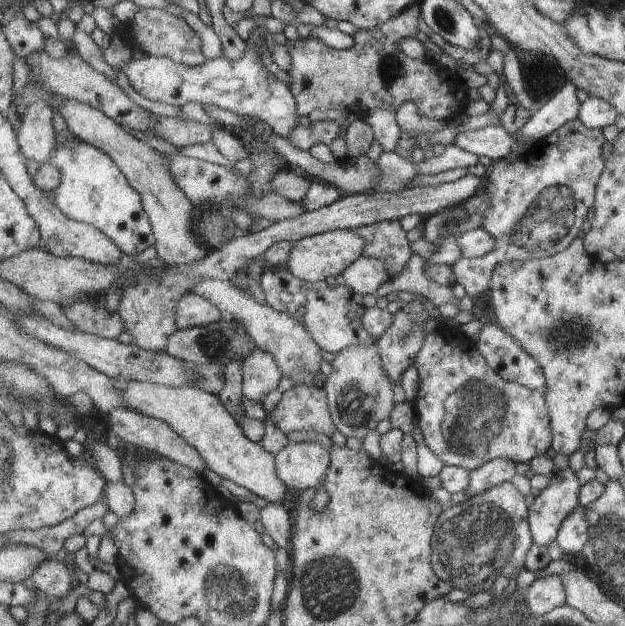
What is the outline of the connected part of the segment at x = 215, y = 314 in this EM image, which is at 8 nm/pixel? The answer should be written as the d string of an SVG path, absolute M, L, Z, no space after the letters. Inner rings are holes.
M192 293L185 296L177 311L177 324L180 330L217 324L225 316L222 309L210 298Z

